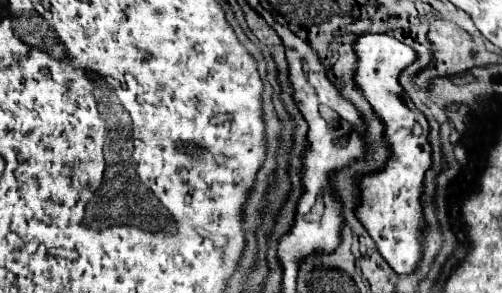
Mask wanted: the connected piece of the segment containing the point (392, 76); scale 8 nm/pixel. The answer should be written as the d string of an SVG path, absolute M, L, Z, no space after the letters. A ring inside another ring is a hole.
M362 35L356 39L358 71L356 87L366 95L374 111L382 117L386 125L386 139L392 147L392 157L384 171L362 177L362 203L358 205L358 219L368 229L378 245L378 251L388 261L388 265L398 275L410 275L418 271L424 253L424 175L432 167L432 147L430 147L430 127L422 111L408 107L404 99L404 87L400 85L400 73L412 65L418 57L416 49L398 41L394 35Z

